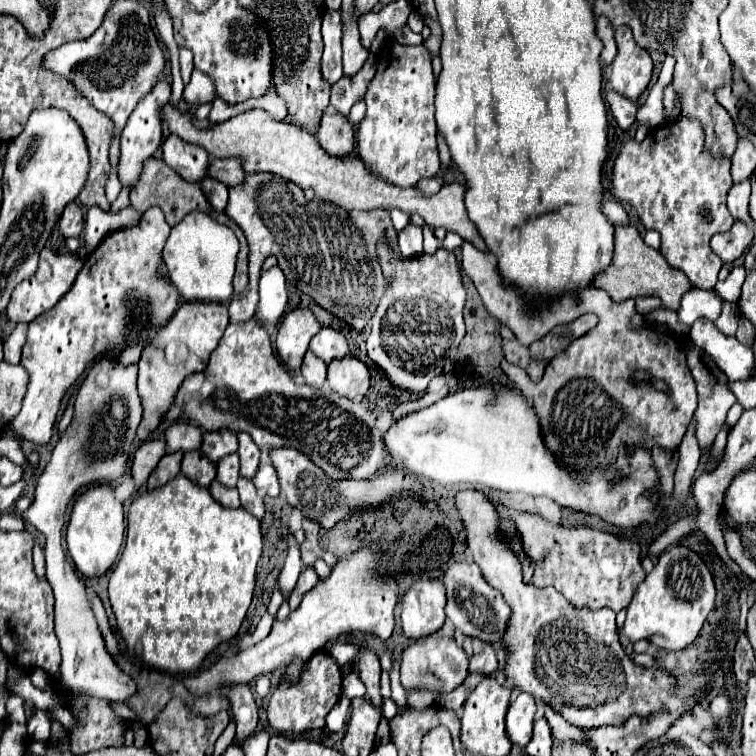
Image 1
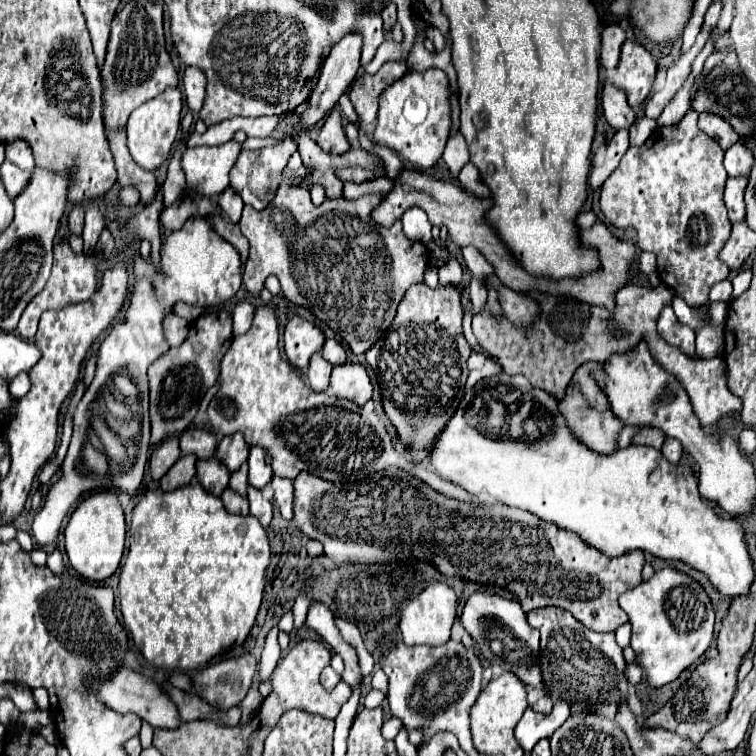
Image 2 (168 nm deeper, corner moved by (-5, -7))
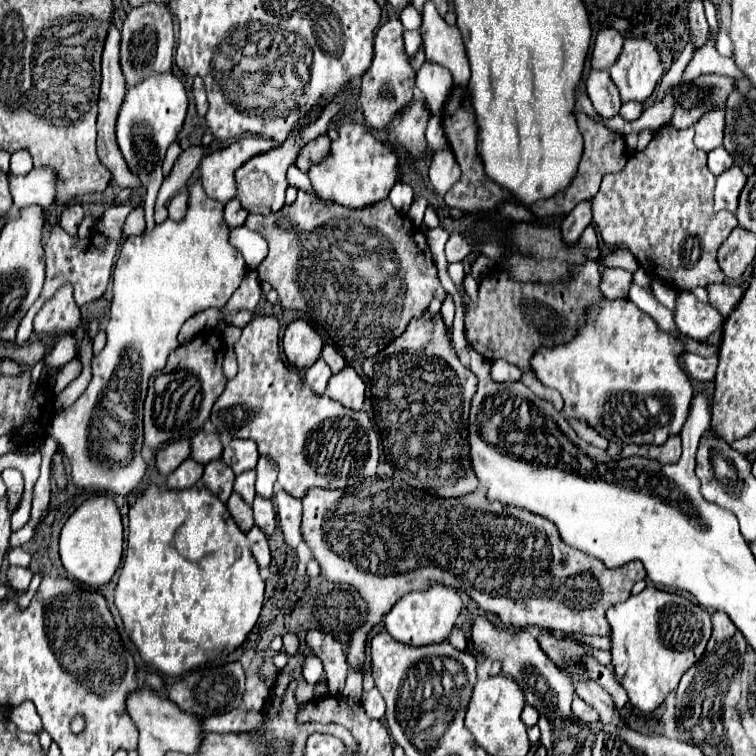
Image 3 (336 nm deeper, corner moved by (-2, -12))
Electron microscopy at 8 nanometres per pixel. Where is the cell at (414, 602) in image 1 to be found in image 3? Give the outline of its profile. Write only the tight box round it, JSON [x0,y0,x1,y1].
[385,584,461,646]

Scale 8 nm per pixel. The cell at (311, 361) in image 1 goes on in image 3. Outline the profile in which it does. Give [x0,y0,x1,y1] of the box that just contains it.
[305,358,331,394]

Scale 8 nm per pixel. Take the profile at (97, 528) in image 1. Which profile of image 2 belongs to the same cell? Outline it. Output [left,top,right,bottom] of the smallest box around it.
[64,491,126,581]

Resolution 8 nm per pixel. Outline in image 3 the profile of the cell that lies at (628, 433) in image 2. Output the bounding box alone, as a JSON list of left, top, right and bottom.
[569,420,609,450]

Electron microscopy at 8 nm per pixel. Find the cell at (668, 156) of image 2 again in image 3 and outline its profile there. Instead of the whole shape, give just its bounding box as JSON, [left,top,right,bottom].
[593,126,737,292]

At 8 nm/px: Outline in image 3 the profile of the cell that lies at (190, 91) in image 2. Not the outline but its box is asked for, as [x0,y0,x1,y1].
[193,76,207,116]

